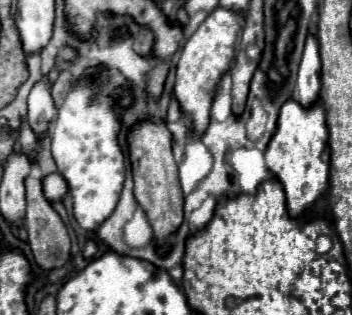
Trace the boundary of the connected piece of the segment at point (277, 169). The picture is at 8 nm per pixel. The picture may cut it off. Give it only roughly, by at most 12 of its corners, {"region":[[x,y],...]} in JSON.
{"region":[[321,100],[281,106],[265,150],[297,218],[329,182]]}

